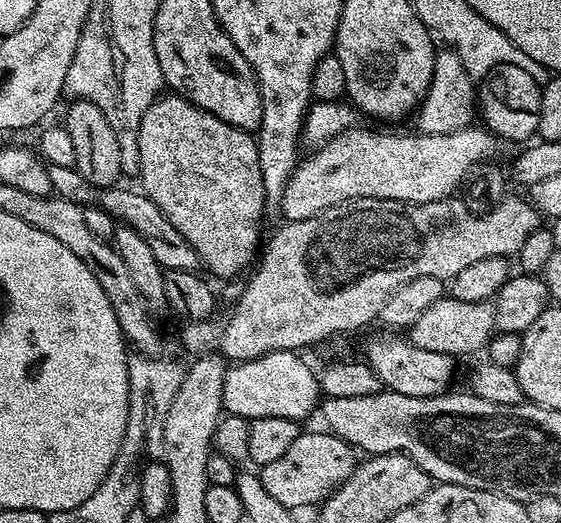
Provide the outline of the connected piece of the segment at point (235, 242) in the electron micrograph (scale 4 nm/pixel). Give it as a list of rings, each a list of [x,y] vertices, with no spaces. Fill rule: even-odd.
[[[172,92],[167,96],[157,98],[154,104],[150,104],[150,108],[146,108],[146,116],[142,116],[142,124],[138,128],[138,156],[140,157],[138,181],[141,182],[139,185],[142,187],[142,193],[150,200],[154,200],[154,204],[158,204],[162,216],[166,216],[166,220],[170,220],[170,224],[174,224],[174,228],[178,228],[178,232],[182,232],[182,236],[186,236],[186,244],[190,244],[190,248],[194,248],[194,252],[198,252],[201,263],[205,267],[209,266],[220,278],[232,278],[235,274],[242,273],[248,265],[251,267],[257,261],[258,251],[262,246],[260,229],[266,226],[264,181],[262,180],[262,164],[258,164],[256,138],[249,131],[226,124],[226,120],[218,120],[218,116],[198,108],[193,102],[188,101],[187,98],[179,93]]]

